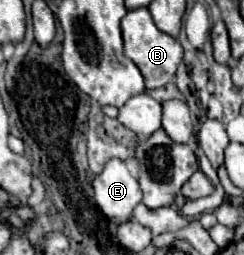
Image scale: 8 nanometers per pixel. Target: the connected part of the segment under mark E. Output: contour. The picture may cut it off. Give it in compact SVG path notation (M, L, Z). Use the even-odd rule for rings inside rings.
M110 160L94 178L92 186L98 208L104 212L104 216L116 224L132 220L134 208L142 202L142 188L138 188L138 180L128 172L122 160Z

